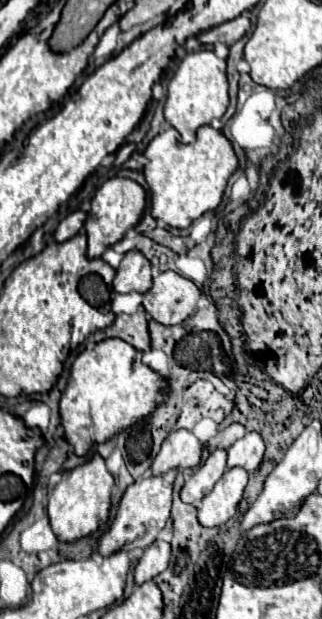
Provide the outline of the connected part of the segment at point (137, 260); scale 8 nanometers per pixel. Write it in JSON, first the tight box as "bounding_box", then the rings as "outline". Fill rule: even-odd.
{"bounding_box":[112,252,152,305],"outline":[[[126,252],[120,266],[116,268],[112,288],[116,292],[131,292],[130,296],[136,294],[138,304],[141,305],[143,294],[146,290],[150,290],[150,286],[152,286],[150,262],[140,252]],[[138,292],[142,292],[142,294]]]}

